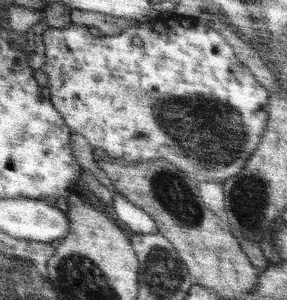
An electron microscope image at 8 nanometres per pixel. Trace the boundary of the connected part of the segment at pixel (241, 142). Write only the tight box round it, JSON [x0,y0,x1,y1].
[40,16,269,186]

